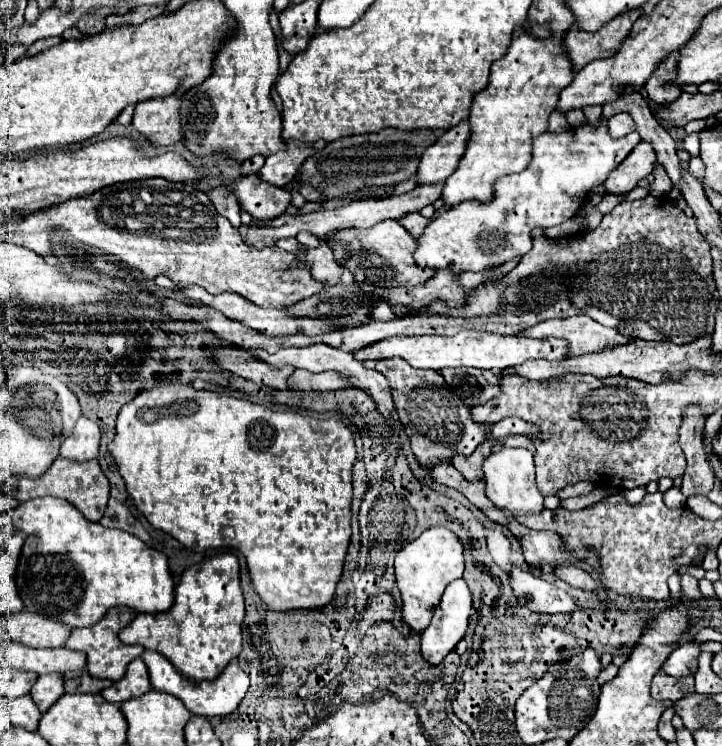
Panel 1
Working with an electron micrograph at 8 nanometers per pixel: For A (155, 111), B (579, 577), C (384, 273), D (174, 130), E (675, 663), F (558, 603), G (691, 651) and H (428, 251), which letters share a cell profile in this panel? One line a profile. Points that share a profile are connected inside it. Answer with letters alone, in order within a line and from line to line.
A D
B
C
E G
F
H

